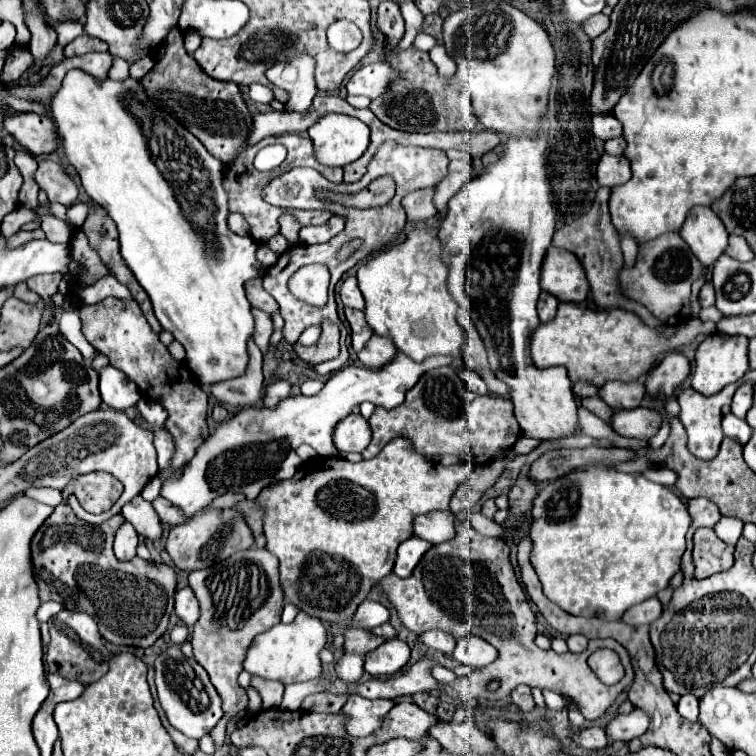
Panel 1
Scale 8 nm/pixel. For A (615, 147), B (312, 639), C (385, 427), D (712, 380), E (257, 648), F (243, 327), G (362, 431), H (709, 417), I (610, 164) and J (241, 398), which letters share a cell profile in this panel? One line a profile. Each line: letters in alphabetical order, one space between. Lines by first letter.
A
B E
C
D
F
G
H
I
J

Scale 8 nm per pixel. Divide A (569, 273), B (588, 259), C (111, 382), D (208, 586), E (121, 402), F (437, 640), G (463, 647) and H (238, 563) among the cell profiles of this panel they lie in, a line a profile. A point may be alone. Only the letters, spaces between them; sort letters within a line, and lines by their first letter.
A
B
C E
D H
F
G

